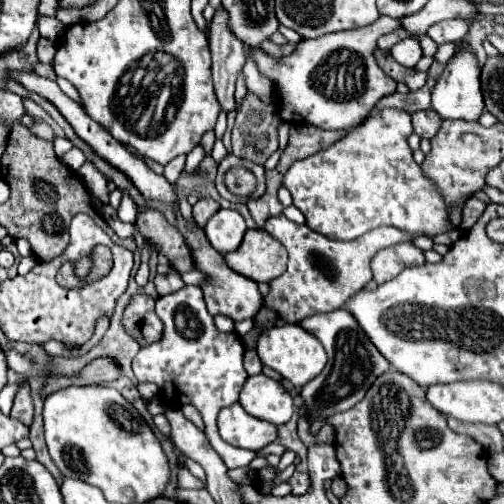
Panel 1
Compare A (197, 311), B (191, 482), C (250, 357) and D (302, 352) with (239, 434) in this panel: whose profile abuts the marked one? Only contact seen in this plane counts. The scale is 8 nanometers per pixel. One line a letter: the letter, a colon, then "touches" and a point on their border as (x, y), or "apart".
A: touches (221, 436)
B: apart
C: apart
D: apart

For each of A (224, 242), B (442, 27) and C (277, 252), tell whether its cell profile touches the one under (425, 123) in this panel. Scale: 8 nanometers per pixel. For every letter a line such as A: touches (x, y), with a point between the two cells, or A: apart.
A: apart
B: apart
C: apart

